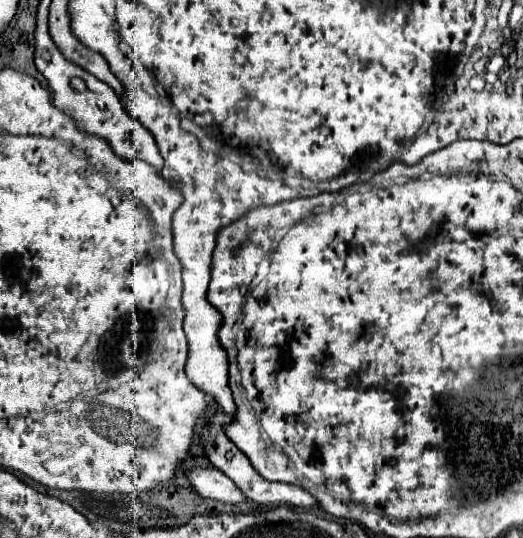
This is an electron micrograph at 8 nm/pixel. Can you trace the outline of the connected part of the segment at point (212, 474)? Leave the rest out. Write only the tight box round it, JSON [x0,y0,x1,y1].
[187,466,245,504]

